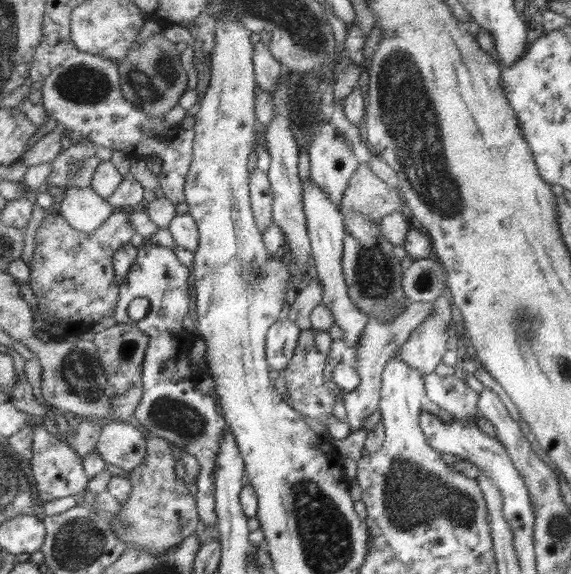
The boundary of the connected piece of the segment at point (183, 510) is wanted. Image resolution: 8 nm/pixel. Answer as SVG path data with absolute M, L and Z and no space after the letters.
M146 432L146 436L147 455L140 466L129 475L129 481L133 486L130 498L122 503L120 511L114 513L115 519L110 520L109 526L118 533L118 536L121 536L121 540L126 541L127 547L135 546L135 548L143 548L152 554L163 554L163 552L179 546L193 534L200 524L200 517L196 497L190 495L190 488L176 476L177 450L169 440L158 438L148 432Z

